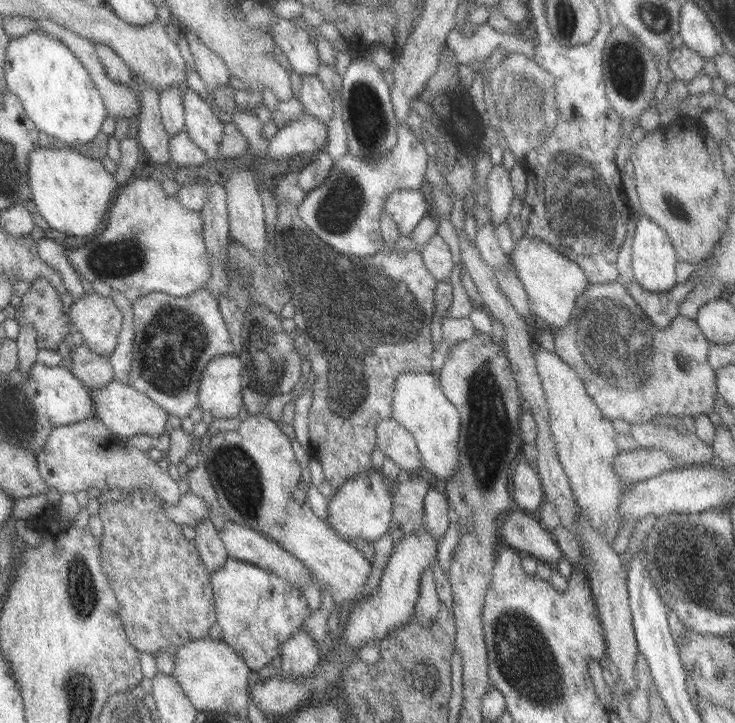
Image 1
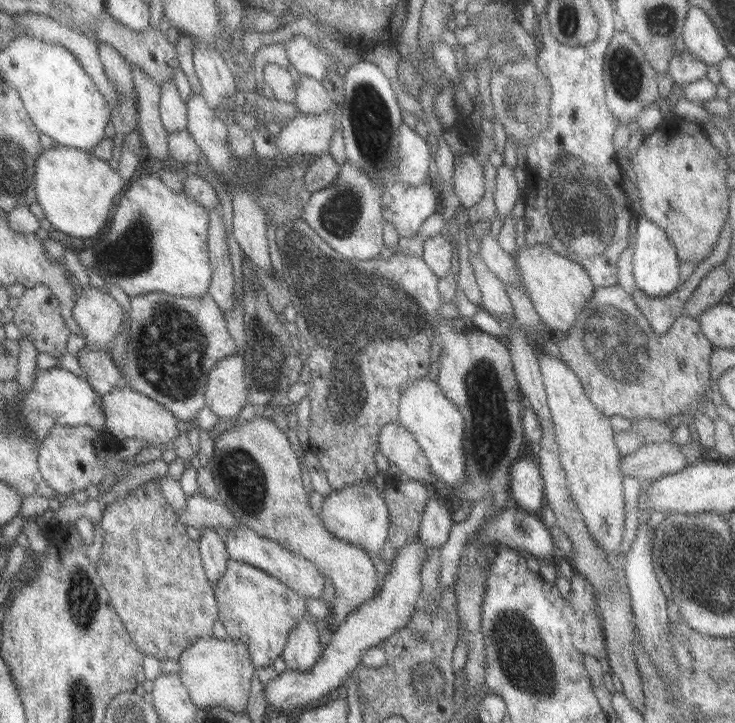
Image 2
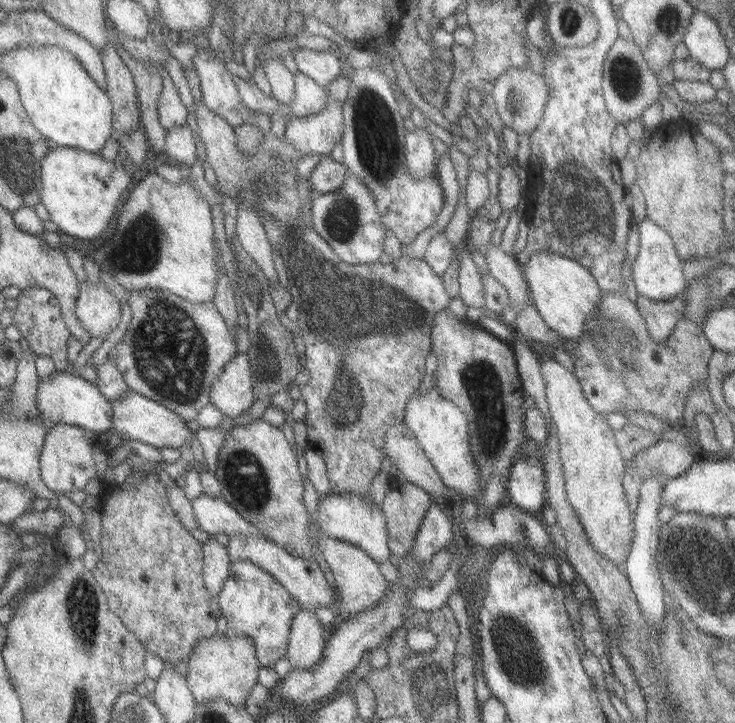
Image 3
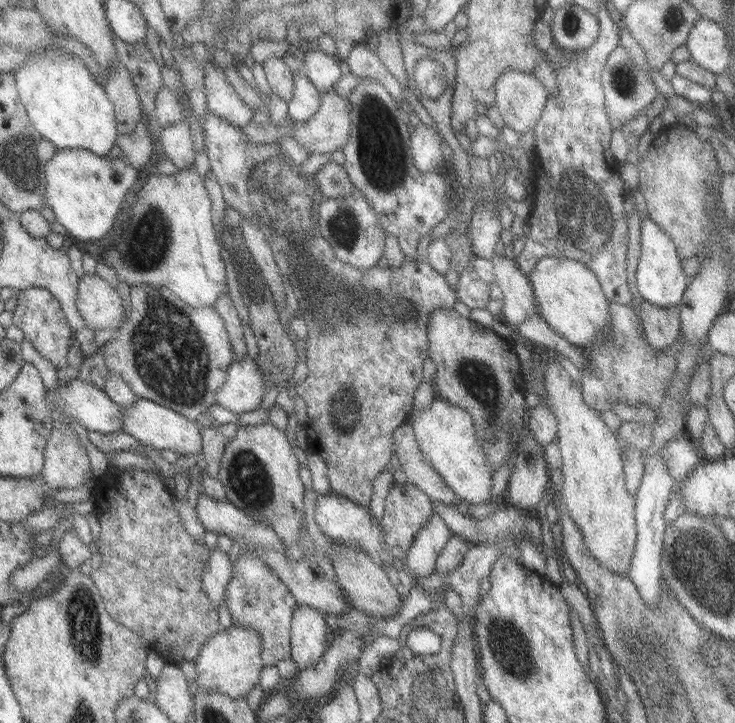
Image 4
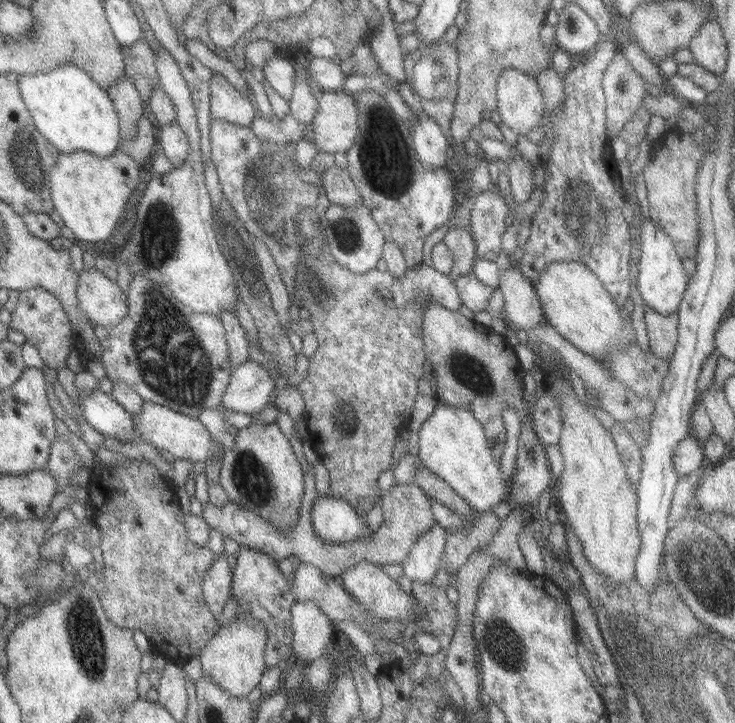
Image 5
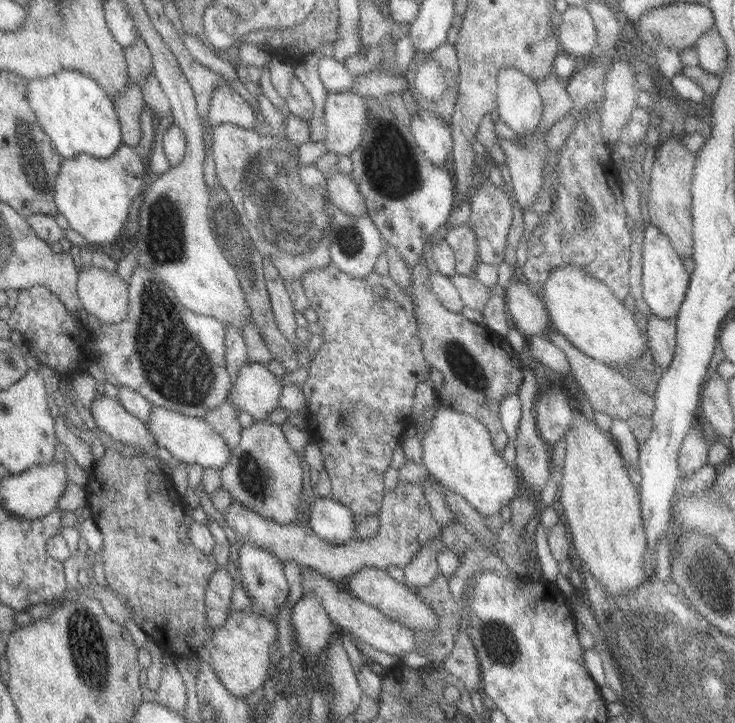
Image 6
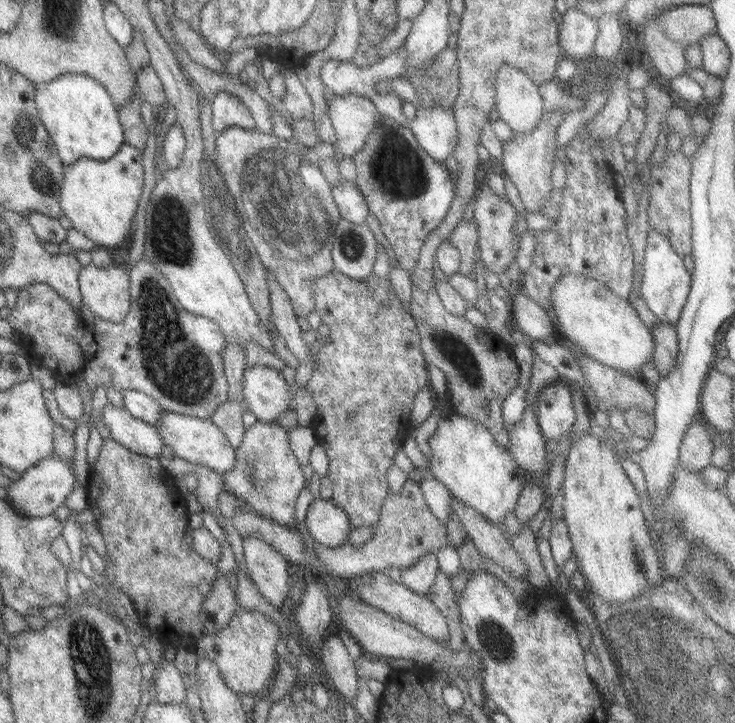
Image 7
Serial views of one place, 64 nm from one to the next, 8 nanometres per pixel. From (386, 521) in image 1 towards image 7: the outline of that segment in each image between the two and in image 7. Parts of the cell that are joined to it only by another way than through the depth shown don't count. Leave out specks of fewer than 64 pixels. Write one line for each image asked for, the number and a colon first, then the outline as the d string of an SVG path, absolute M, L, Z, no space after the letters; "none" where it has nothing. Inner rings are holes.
2: M369 480L363 486L351 486L339 492L329 494L323 504L321 504L321 512L317 516L325 530L329 534L333 534L337 540L347 542L351 546L357 546L369 554L375 554L381 558L381 548L387 542L389 534L389 516L387 516L387 508L383 504L383 496L375 492L373 488L373 480Z
3: M329 494L329 496L319 496L317 500L317 512L315 512L315 522L317 528L331 540L347 542L351 546L357 546L369 558L373 558L377 564L385 562L389 552L387 546L387 530L385 530L385 520L381 508L371 504L369 496L355 496L355 494Z
4: M317 496L315 498L315 508L313 508L313 520L319 528L319 532L323 536L329 538L329 542L339 542L339 544L355 544L359 546L365 554L369 554L369 558L375 564L391 564L387 552L383 550L383 542L381 542L381 524L371 518L371 510L369 506L359 506L357 502L351 502L349 498L343 496Z
5: M321 498L313 500L311 524L315 534L327 544L359 542L369 538L365 516L357 516L353 506L341 498Z
6: M315 496L313 502L309 504L307 524L319 540L333 546L353 540L357 528L347 506L335 502L333 498L321 496Z
7: M313 500L307 508L303 526L315 544L327 548L337 548L339 544L347 542L351 532L347 514L331 500Z

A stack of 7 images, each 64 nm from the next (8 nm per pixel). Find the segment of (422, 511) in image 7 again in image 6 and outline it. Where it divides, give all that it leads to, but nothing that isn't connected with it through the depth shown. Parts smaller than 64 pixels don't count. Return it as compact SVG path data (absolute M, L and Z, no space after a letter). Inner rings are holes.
M399 482L393 490L385 492L381 500L381 510L377 514L377 534L365 540L349 540L345 544L333 546L323 540L319 540L313 530L307 524L309 504L301 504L303 508L303 526L297 522L281 526L277 522L271 522L239 502L233 500L233 504L227 508L227 512L221 512L225 516L225 522L235 532L239 544L257 544L265 550L269 550L275 558L281 562L295 562L299 568L311 568L333 582L345 582L347 576L355 576L363 568L375 568L375 570L387 570L389 566L405 568L411 558L431 540L441 538L441 526L435 522L433 514L427 508L423 488L413 482Z

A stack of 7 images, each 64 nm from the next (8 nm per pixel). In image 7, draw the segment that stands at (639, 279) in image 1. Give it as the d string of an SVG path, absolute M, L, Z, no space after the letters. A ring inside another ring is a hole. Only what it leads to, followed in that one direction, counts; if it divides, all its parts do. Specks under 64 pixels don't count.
M647 230L647 244L645 244L645 258L643 258L643 272L641 272L641 290L639 296L647 304L651 316L657 318L657 322L665 322L675 326L681 310L685 306L685 300L691 290L691 274L683 266L683 256L673 250L669 244L669 238L655 230Z

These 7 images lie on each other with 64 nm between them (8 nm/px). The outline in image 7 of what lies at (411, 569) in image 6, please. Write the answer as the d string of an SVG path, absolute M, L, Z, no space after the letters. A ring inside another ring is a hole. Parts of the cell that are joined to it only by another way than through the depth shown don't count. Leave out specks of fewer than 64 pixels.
M427 554L421 560L417 560L413 566L401 570L399 584L407 586L411 592L415 592L419 596L425 596L429 592L429 588L433 586L437 572L439 572L439 568L435 562L435 554Z

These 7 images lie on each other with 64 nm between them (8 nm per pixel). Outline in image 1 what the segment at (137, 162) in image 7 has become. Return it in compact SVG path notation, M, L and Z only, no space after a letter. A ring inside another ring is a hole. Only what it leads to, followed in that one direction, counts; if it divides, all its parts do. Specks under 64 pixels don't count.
M37 148L29 154L29 188L31 202L49 228L87 240L101 224L105 212L109 212L109 202L117 194L119 184L115 176L101 166L99 160L87 158L77 150Z

